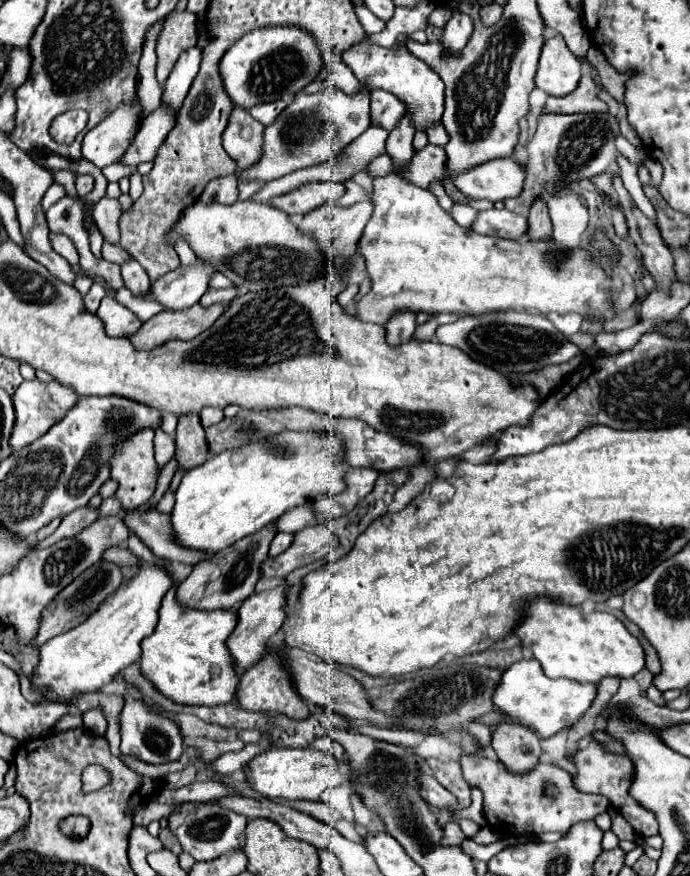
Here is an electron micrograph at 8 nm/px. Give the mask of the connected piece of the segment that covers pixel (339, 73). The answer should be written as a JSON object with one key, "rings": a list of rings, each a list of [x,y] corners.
{"rings":[[[341,60],[333,62],[331,68],[333,68],[333,82],[339,90],[343,90],[351,96],[361,88],[359,80],[353,76],[353,72],[349,72],[349,68],[345,68],[345,64],[341,64]]]}

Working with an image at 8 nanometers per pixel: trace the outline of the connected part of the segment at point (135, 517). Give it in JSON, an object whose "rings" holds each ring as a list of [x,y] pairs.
{"rings":[[[155,508],[149,510],[149,512],[143,512],[143,514],[127,510],[123,522],[161,560],[195,566],[197,562],[209,560],[213,556],[213,554],[207,554],[207,552],[197,552],[193,548],[185,548],[179,542],[175,542],[175,532],[171,528],[171,518],[167,514],[159,514]]]}

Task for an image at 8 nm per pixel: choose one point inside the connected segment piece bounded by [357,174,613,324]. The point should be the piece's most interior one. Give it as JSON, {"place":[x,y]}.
{"place":[417,256]}

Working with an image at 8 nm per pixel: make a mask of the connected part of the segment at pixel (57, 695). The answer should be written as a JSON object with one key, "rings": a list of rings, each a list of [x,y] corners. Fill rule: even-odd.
{"rings":[[[159,564],[139,566],[135,576],[129,582],[123,582],[111,596],[107,596],[99,604],[97,612],[93,612],[83,624],[79,624],[77,628],[73,628],[61,636],[55,636],[53,640],[49,640],[41,646],[41,662],[33,672],[33,688],[45,700],[71,702],[71,698],[81,692],[93,692],[93,690],[99,690],[105,684],[109,684],[117,672],[121,672],[123,668],[127,668],[129,664],[133,664],[141,658],[141,640],[155,632],[161,602],[173,584],[175,584],[175,578],[163,566],[159,566]]]}

